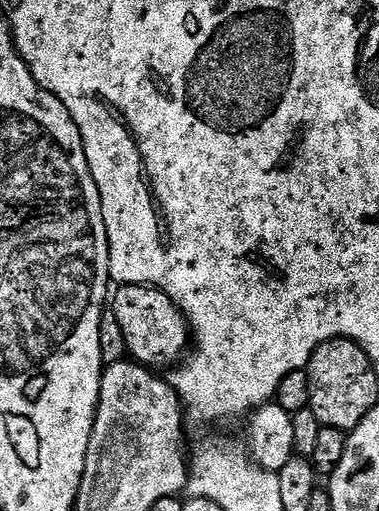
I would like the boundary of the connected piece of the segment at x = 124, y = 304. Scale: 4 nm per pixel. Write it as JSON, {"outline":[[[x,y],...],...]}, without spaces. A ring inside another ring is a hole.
{"outline":[[[125,283],[116,291],[119,292],[116,295],[114,292],[109,303],[109,311],[121,324],[121,333],[125,333],[128,356],[148,369],[160,369],[159,367],[167,366],[170,368],[178,364],[184,358],[193,339],[183,310],[165,292],[158,291],[156,287]]]}

